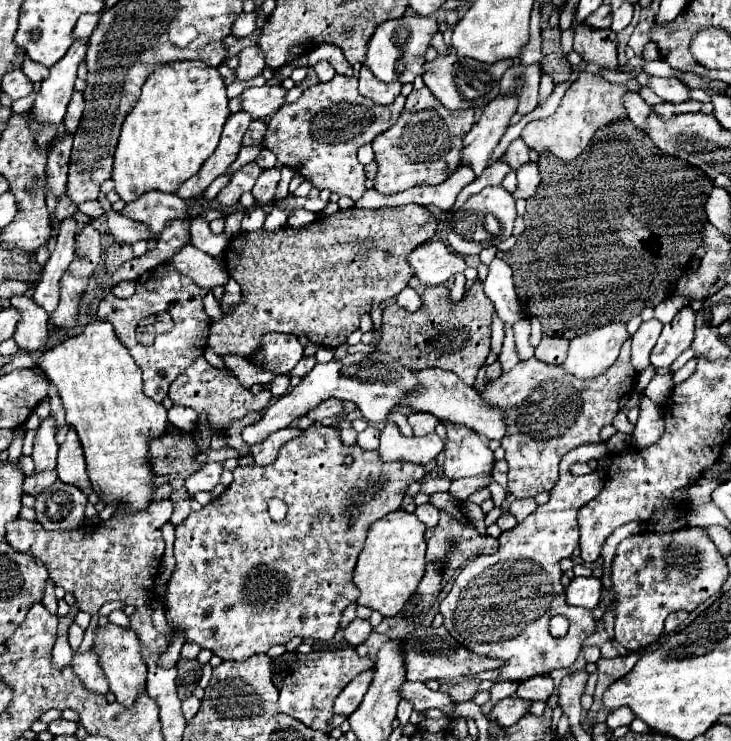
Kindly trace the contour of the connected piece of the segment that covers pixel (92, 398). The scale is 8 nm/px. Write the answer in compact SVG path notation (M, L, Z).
M95 320L85 326L83 334L75 338L67 338L59 346L41 354L37 362L43 372L47 374L49 382L53 382L59 390L63 406L67 408L67 424L73 426L79 434L79 440L85 450L87 458L87 472L93 484L93 490L105 504L119 502L117 508L125 512L141 512L153 500L153 468L151 468L151 454L149 442L161 438L167 428L167 410L163 404L153 402L143 394L143 382L139 366L135 364L133 356L115 340L113 328L107 322Z

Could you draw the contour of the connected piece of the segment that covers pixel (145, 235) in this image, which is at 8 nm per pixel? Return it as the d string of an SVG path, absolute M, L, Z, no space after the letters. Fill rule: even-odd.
M101 194L97 200L105 210L105 216L107 216L107 222L109 222L109 232L115 236L115 240L135 244L139 240L151 240L153 238L153 234L149 232L149 228L145 224L139 224L135 220L127 220L119 212L115 212L111 208L111 202L105 198L105 194Z

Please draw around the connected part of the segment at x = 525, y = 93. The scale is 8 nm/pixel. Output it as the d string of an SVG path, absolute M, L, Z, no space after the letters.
M511 66L501 80L501 94L519 96L519 114L529 114L539 104L539 76L541 68L535 66Z

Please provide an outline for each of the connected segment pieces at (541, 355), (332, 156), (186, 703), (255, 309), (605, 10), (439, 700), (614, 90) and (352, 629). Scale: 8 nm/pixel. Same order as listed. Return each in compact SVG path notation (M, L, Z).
M543 336L541 344L535 350L535 358L547 364L561 364L567 358L567 348L569 348L569 340L555 338L555 336Z
M335 74L331 82L309 86L297 102L279 108L267 126L263 144L283 166L303 174L319 190L329 188L339 196L359 200L367 190L367 178L363 164L357 160L357 150L393 126L403 112L403 106L405 96L397 96L393 104L379 106L359 94L357 78Z
M195 696L185 698L183 700L183 716L185 716L185 720L191 720L197 714L197 708L199 708L199 698L195 698Z
M419 204L397 208L349 208L333 216L319 216L305 228L283 226L275 232L257 230L233 236L224 253L224 263L230 277L243 288L243 300L233 314L211 324L209 348L219 354L237 354L249 358L261 344L261 336L269 332L305 334L311 342L325 348L337 348L347 342L347 336L359 328L363 314L371 312L375 302L385 302L397 296L411 280L413 268L407 262L411 250L425 244L437 232L437 220Z
M601 4L591 16L587 16L587 24L593 28L609 28L611 26L611 4Z
M407 682L401 688L403 698L413 702L413 708L423 712L427 708L439 708L447 718L455 718L455 702L445 692L433 692L423 682Z
M583 72L579 76L577 82L571 84L571 88L565 92L557 112L545 120L539 122L529 122L523 128L523 140L527 142L529 148L533 148L537 154L549 152L565 162L575 160L591 142L591 138L595 136L595 132L599 128L605 128L609 124L627 120L627 108L623 104L623 96L629 92L627 86L619 86L619 84L611 84L607 82L603 76L599 74L589 74Z
M355 618L347 628L345 628L345 640L353 646L359 646L363 644L369 634L373 632L373 626L369 624L369 620L361 620L361 618Z

